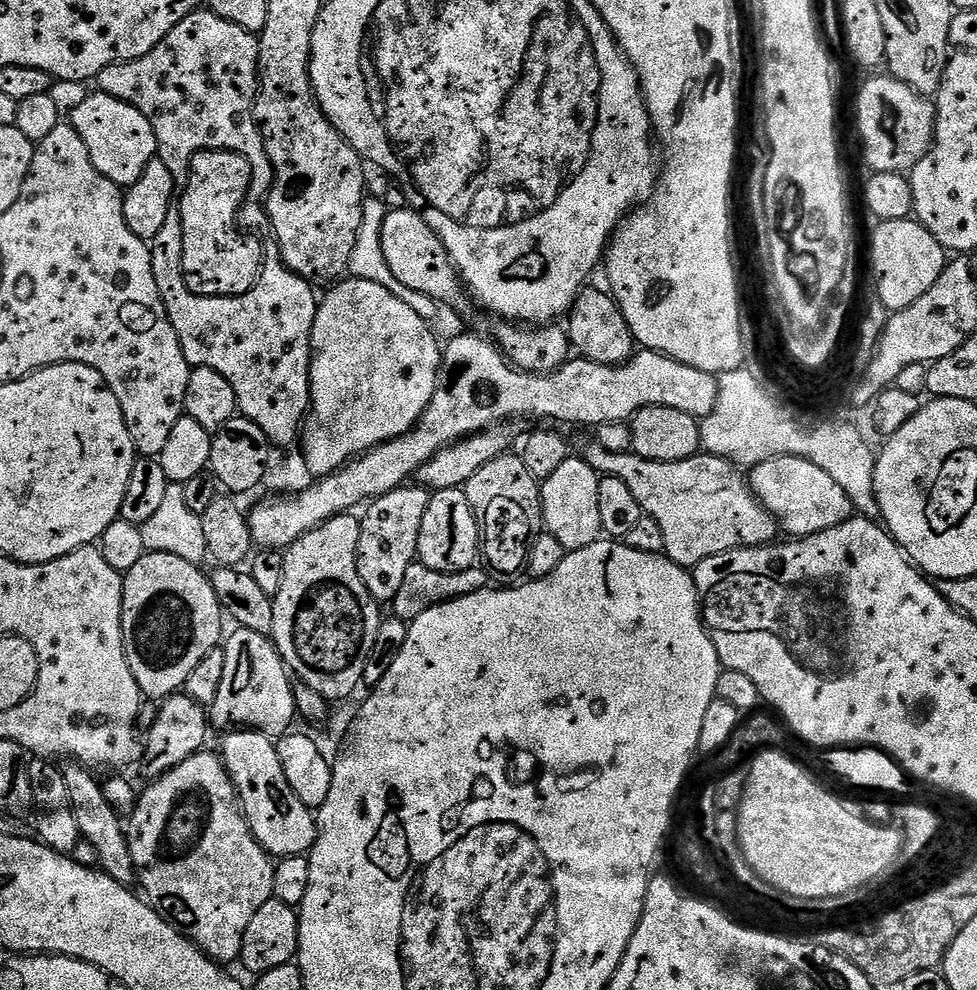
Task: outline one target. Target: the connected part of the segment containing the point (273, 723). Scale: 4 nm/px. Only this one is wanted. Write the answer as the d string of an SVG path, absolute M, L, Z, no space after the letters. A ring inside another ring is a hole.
M239 627L233 636L227 637L223 645L226 658L226 671L222 673L222 687L218 690L218 698L210 705L210 720L223 730L251 730L263 736L279 738L293 727L298 720L296 711L294 680L290 669L280 657L280 651L268 636L255 633L254 630Z

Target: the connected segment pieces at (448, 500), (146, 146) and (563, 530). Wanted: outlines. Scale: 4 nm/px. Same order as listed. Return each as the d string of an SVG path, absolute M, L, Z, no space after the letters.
M451 488L432 492L430 506L426 506L426 514L422 517L422 530L418 530L416 554L419 563L439 572L461 572L473 567L481 552L480 523L470 506L467 491Z
M99 90L93 91L70 115L70 123L74 130L86 142L86 150L90 150L90 162L94 162L94 170L110 182L128 189L138 178L142 178L142 170L157 159L156 135L154 126L146 122L146 114L118 98Z
M576 454L569 455L566 462L562 462L562 466L558 466L558 470L554 470L554 474L550 474L550 478L543 480L540 486L540 501L542 502L542 514L544 515L544 528L550 534L554 534L554 538L558 538L558 542L562 542L565 553L577 552L586 546L590 546L594 542L598 542L604 536L604 527L602 526L602 514L598 511L598 486L600 485L601 473L595 472L590 465L584 460L579 460Z

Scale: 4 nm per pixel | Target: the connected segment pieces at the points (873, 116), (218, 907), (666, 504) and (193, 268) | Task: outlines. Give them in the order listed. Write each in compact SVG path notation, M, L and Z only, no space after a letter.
M881 74L861 86L856 100L856 124L860 127L860 140L872 172L908 174L932 149L936 106L929 97L920 96L910 86Z
M201 750L194 753L190 758L186 758L186 762L174 766L174 770L170 770L165 776L155 777L149 783L152 785L145 792L143 790L139 793L136 809L126 824L128 849L130 850L130 856L134 858L139 887L142 886L148 891L146 899L156 909L156 913L163 916L168 923L173 924L186 939L193 940L217 964L232 966L228 964L233 963L235 965L239 961L242 938L246 938L246 926L250 926L254 914L258 914L258 910L262 910L262 906L266 906L266 902L273 899L272 891L274 890L276 864L273 857L269 856L267 850L254 838L254 834L248 825L248 819L244 817L244 810L241 808L236 795L236 785L232 783L230 774L224 768L223 759L215 751L212 751L213 753L208 751Z
M631 451L626 454L607 454L603 459L603 471L609 476L622 478L622 482L626 482L630 490L634 490L634 498L638 498L638 506L642 506L644 515L658 522L658 527L662 529L662 538L666 538L663 555L683 568L692 570L711 556L735 548L757 548L777 539L776 520L752 493L749 477L745 473L743 476L740 473L743 471L737 465L720 456L697 454L685 460L647 460Z
M196 152L189 164L186 183L186 192L184 194L183 191L178 204L183 230L181 275L184 277L184 285L200 297L234 297L248 293L259 280L264 261L261 239L238 227L238 214L252 188L252 167L249 160L240 152Z

